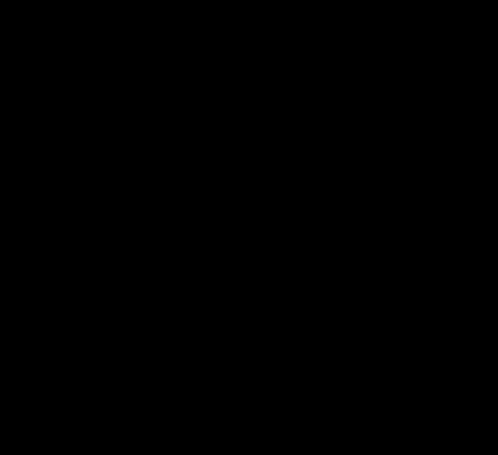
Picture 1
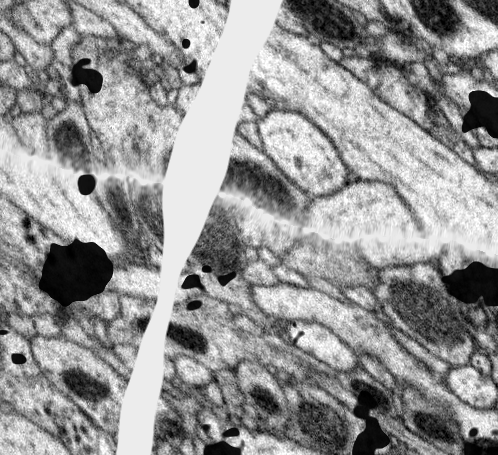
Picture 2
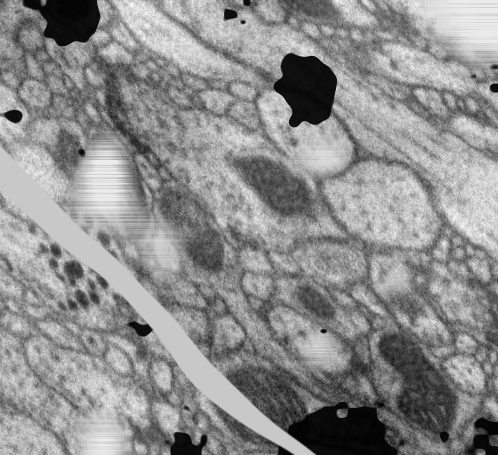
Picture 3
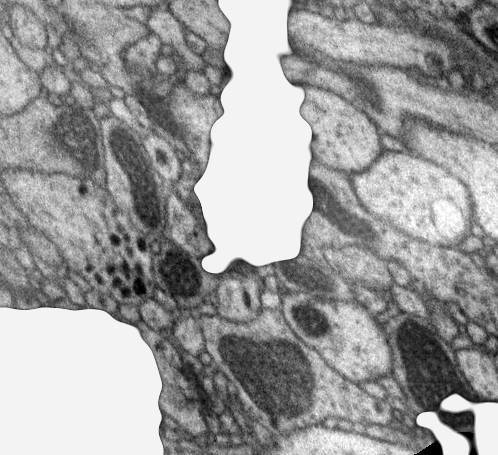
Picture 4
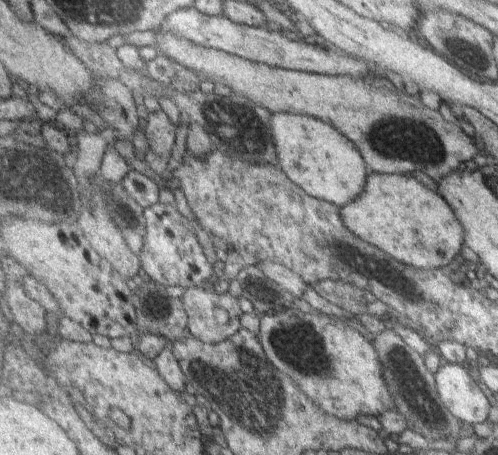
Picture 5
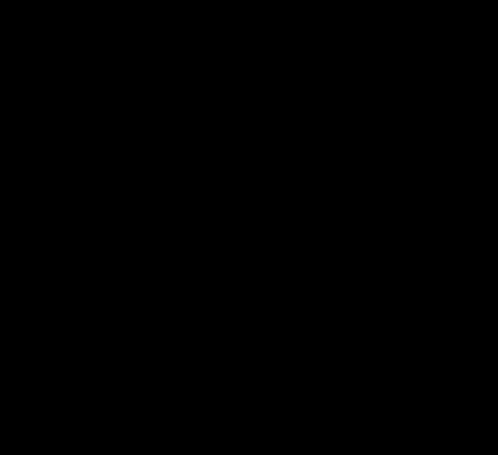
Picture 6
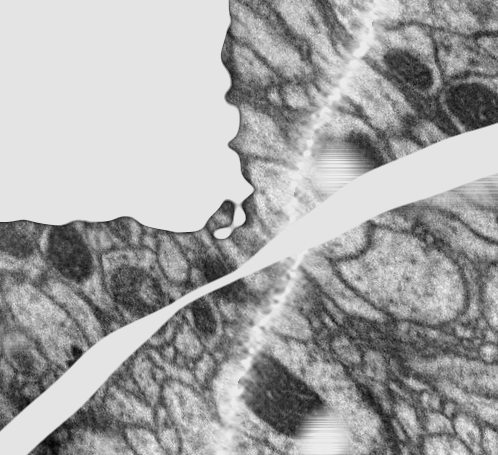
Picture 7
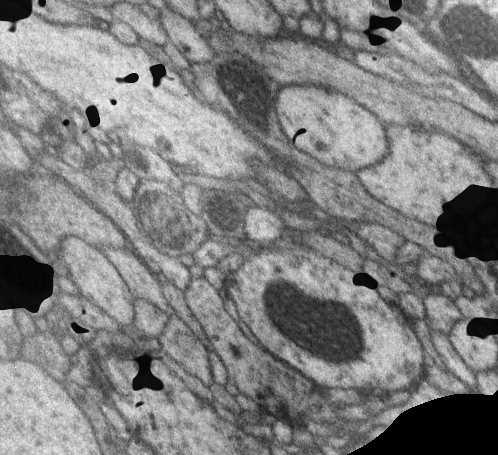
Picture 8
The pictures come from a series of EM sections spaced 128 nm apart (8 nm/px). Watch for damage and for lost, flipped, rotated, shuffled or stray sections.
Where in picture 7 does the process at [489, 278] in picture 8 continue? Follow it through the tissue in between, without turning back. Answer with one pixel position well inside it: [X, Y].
[468, 429]

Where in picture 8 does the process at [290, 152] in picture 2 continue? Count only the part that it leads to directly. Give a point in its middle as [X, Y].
[329, 125]

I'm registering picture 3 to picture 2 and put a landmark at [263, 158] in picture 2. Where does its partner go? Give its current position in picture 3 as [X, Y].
[256, 138]

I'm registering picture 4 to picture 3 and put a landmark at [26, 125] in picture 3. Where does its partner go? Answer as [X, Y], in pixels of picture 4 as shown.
[46, 103]

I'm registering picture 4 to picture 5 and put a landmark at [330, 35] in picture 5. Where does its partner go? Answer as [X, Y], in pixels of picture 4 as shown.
[362, 13]

